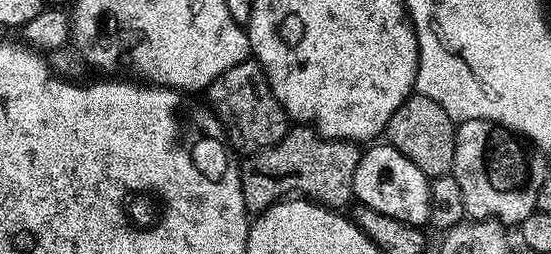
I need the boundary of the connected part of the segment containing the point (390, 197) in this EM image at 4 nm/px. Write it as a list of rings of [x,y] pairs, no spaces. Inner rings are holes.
[[[386,141],[376,142],[374,145],[360,154],[357,161],[357,173],[353,173],[353,196],[362,206],[373,209],[377,213],[385,213],[385,217],[393,217],[397,221],[405,221],[414,227],[423,227],[429,220],[429,189],[431,188],[431,179],[409,157],[397,153],[391,144]]]

